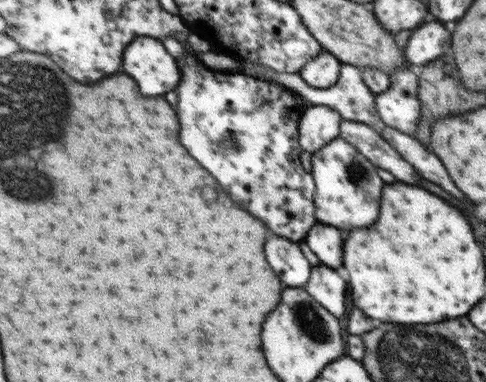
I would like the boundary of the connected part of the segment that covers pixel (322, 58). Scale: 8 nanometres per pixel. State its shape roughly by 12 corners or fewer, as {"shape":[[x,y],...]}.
{"shape":[[326,49],[299,75],[314,88],[336,84],[341,62]]}

